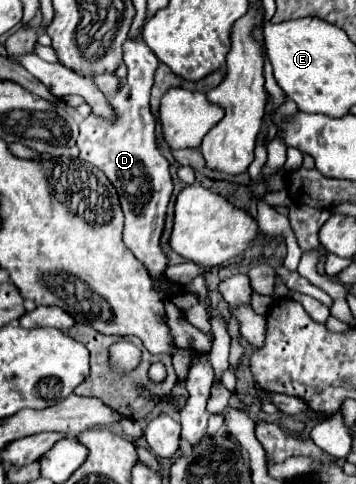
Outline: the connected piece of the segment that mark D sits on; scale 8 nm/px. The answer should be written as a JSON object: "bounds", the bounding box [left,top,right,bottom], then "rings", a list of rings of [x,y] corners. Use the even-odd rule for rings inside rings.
{"bounds":[77,28,175,296],"rings":[[[143,28],[135,38],[127,38],[123,44],[123,64],[127,66],[127,80],[119,94],[109,96],[109,102],[117,110],[115,122],[97,120],[97,116],[87,116],[79,124],[77,148],[79,158],[95,164],[117,188],[121,208],[125,214],[123,242],[135,254],[135,258],[149,270],[151,278],[157,282],[165,296],[175,292],[165,270],[169,268],[169,258],[163,252],[161,236],[167,218],[167,206],[173,194],[173,180],[169,174],[169,160],[159,152],[155,142],[155,118],[149,110],[149,94],[153,86],[153,74],[159,66],[157,56],[147,48],[143,40]]]}

